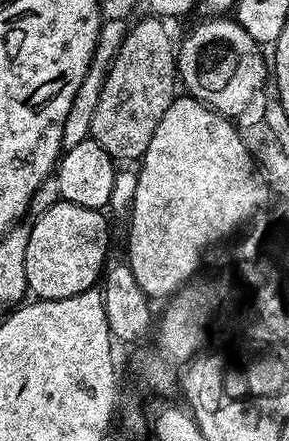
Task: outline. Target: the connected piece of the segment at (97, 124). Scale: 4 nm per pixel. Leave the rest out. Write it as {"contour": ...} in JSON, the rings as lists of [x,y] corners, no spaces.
{"contour":[[[160,17],[143,18],[127,28],[121,47],[105,75],[93,115],[91,138],[116,161],[143,160],[150,137],[154,137],[154,129],[158,129],[158,121],[162,121],[162,113],[170,109],[178,91],[177,48],[164,28],[165,20]]]}

